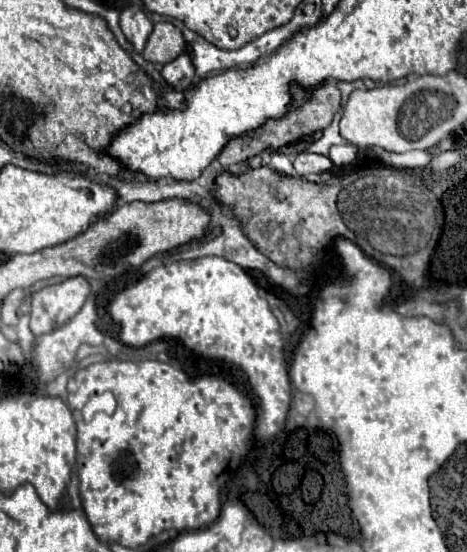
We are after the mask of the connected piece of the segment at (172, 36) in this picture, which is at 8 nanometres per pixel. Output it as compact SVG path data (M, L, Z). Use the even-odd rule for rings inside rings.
M157 22L147 44L143 56L153 64L167 64L177 58L185 50L185 38L177 26L171 22Z

